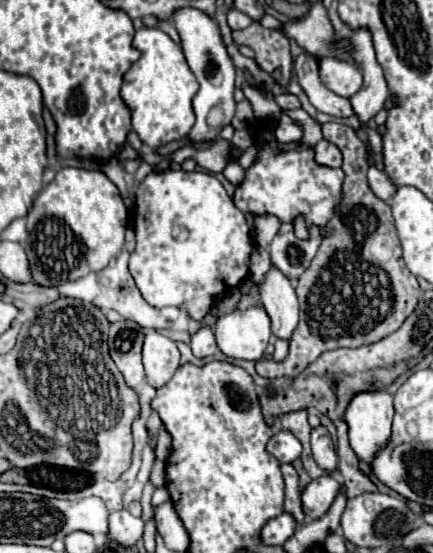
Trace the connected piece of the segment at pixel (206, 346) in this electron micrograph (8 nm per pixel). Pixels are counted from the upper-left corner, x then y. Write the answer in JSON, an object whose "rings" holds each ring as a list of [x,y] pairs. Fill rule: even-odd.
{"rings":[[[201,326],[197,332],[193,332],[189,346],[197,358],[205,358],[217,352],[217,342],[211,326]]]}

